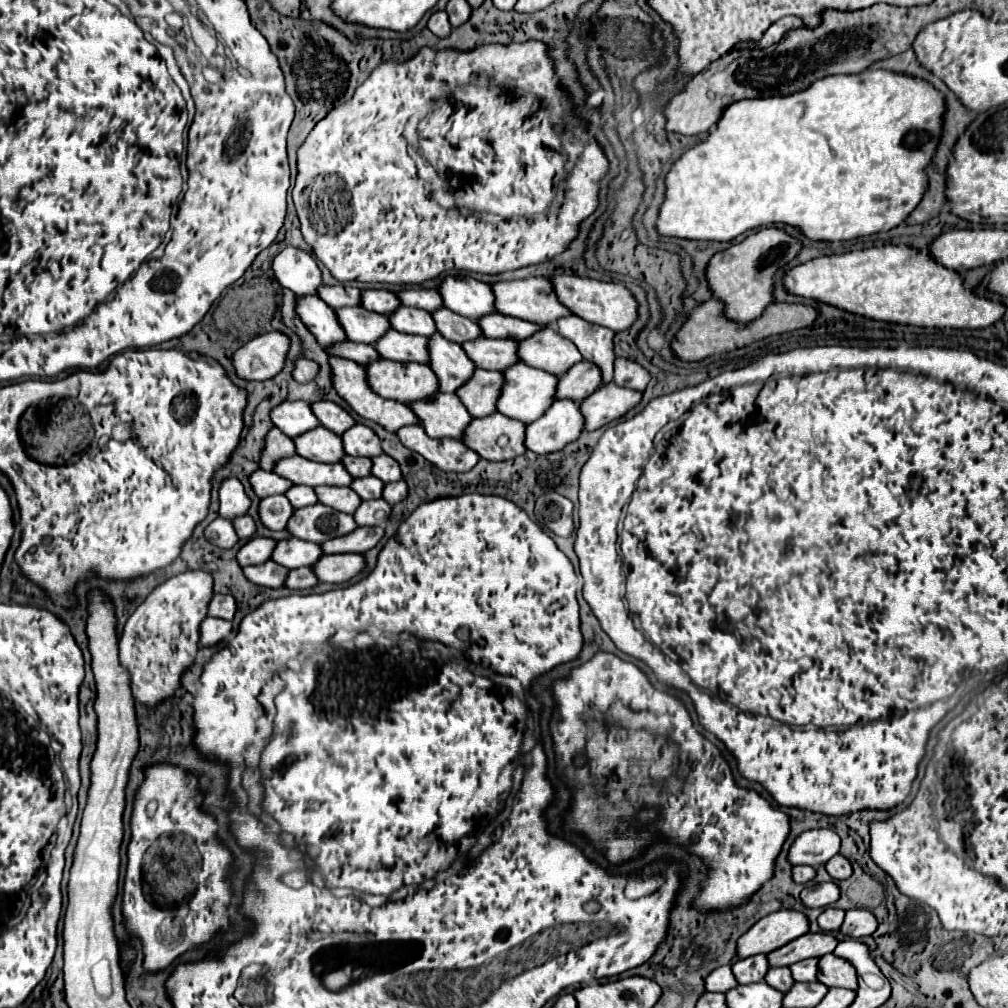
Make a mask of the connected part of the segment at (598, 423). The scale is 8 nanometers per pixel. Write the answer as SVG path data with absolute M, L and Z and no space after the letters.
M612 381L604 383L588 399L582 401L582 411L586 419L586 431L594 431L606 423L624 417L642 401L642 393L626 387L618 387Z

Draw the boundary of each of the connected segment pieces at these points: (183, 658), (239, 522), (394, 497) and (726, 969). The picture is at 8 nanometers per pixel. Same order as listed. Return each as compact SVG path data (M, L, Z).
M186 571L158 585L130 615L120 637L120 665L130 673L134 705L158 707L164 699L180 691L182 671L196 661L200 651L200 623L208 617L208 599L212 595L212 573Z
M250 515L238 517L232 523L234 523L234 529L236 529L236 533L238 533L240 539L250 539L256 533L256 523L254 523L254 519Z
M402 481L386 483L386 485L384 485L384 499L386 499L390 505L400 503L400 499L404 499L404 495L408 495L408 485L404 485Z
M724 965L724 967L718 967L716 971L712 971L708 977L706 977L706 991L714 991L714 993L726 993L728 989L736 987L736 977L732 975L732 967L730 965Z

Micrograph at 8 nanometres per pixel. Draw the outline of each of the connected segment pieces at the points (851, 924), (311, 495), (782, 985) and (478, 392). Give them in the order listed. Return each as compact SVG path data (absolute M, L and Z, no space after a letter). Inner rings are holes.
M850 909L846 911L846 919L840 931L848 937L860 939L864 935L872 935L878 929L878 919L868 909Z
M294 485L292 489L286 491L286 497L290 499L290 503L292 503L296 509L318 503L318 499L316 499L316 491L314 491L312 487L304 487L304 485Z
M770 967L768 969L768 975L764 979L768 985L776 987L778 991L786 993L792 985L794 985L794 979L792 979L792 973L788 967Z
M476 369L472 379L464 383L456 395L462 399L466 409L472 417L484 417L496 413L498 397L504 385L504 373L500 371L488 371L488 369Z

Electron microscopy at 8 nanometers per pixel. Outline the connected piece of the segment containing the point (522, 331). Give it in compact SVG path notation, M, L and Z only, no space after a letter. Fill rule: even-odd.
M486 315L478 321L478 325L482 327L482 333L490 339L528 339L532 337L536 331L544 329L546 325L538 325L538 323L528 323L524 319L516 319L516 317L508 317L508 315Z

